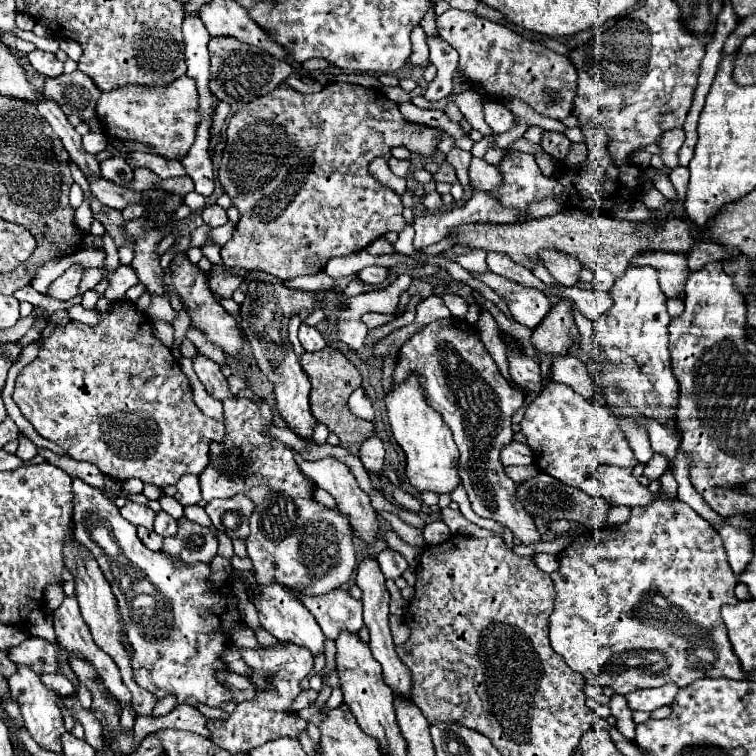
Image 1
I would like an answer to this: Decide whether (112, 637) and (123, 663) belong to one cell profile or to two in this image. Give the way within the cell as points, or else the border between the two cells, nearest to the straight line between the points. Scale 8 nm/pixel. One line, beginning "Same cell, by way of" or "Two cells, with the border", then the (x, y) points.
Same cell, by way of (119, 650)

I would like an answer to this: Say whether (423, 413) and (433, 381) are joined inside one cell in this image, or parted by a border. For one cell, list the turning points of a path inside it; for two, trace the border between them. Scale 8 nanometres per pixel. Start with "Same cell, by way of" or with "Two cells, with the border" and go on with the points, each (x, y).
Two cells, with the border (405, 381), (413, 374), (418, 376), (426, 403), (429, 403), (434, 408), (434, 411), (442, 416), (444, 423), (448, 427)

